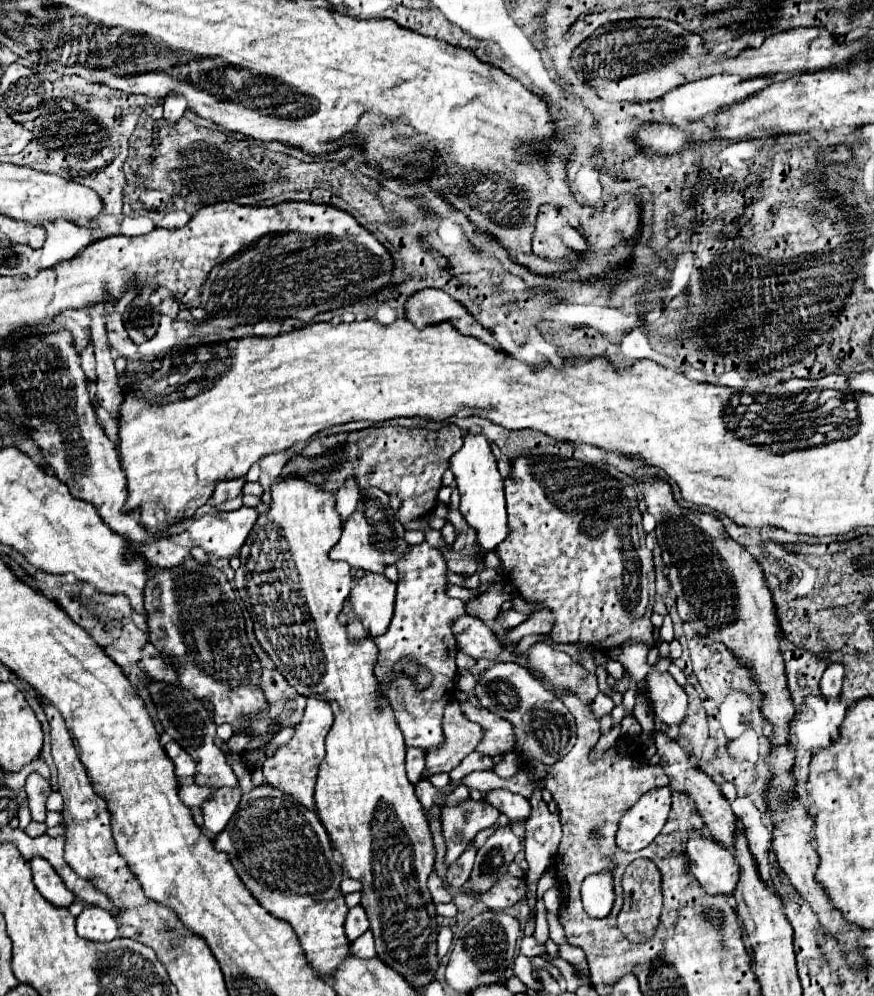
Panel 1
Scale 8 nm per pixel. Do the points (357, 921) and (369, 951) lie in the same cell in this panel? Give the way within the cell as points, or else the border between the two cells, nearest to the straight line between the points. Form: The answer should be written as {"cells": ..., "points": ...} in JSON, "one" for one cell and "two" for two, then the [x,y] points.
{"cells":"two","points":[[350,944],[353,943],[355,939],[358,939],[359,937],[361,937],[361,935],[364,935],[368,930],[370,930]]}

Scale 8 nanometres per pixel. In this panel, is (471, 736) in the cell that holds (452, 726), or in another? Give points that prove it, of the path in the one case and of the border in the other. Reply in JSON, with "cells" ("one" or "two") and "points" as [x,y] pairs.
{"cells":"one","points":[[462,732]]}

